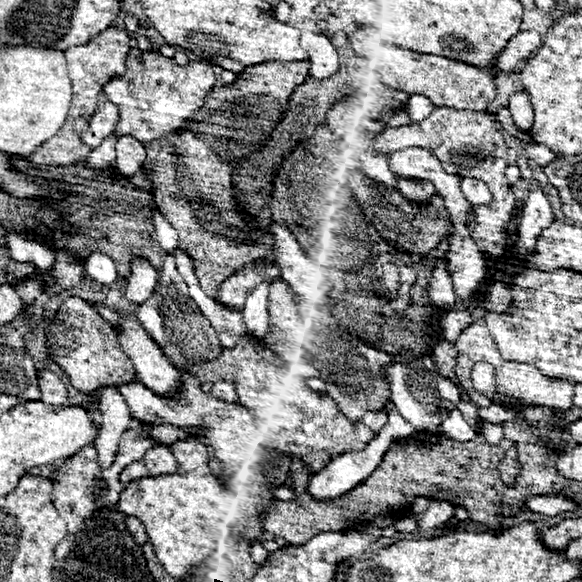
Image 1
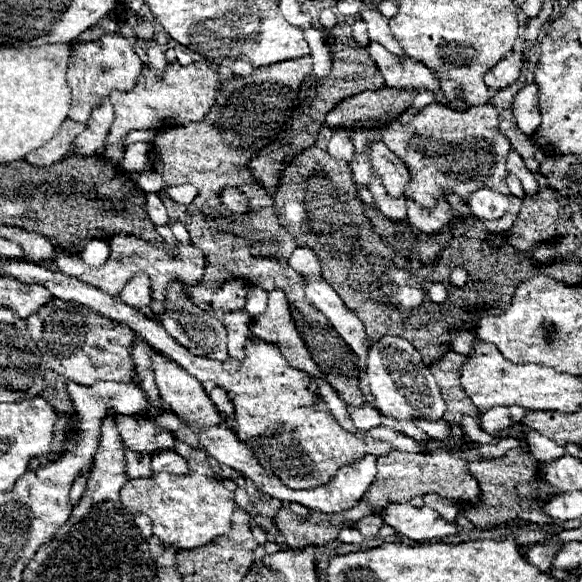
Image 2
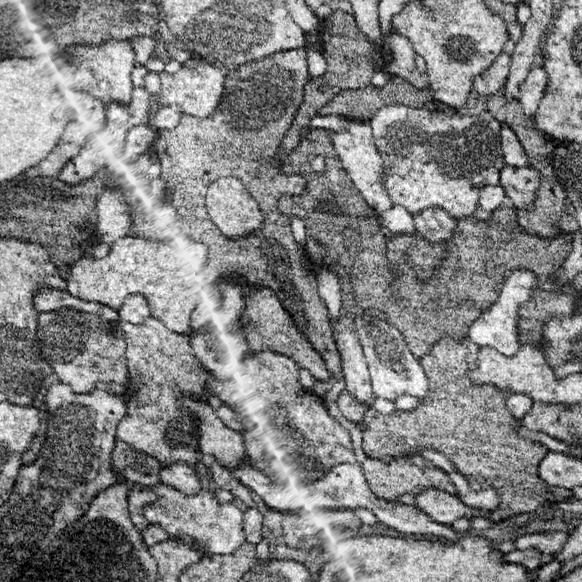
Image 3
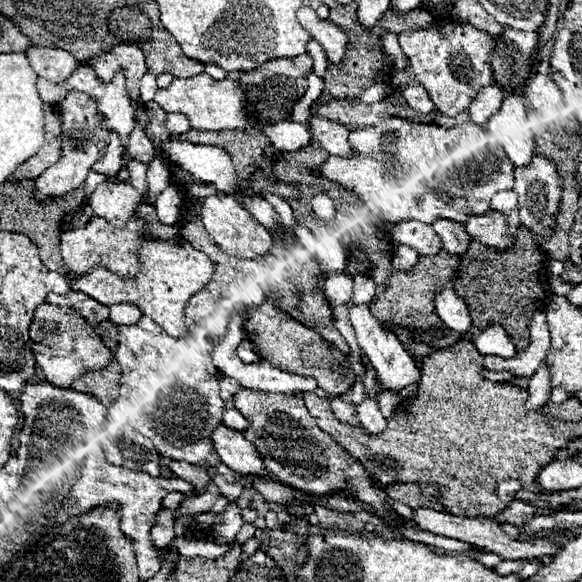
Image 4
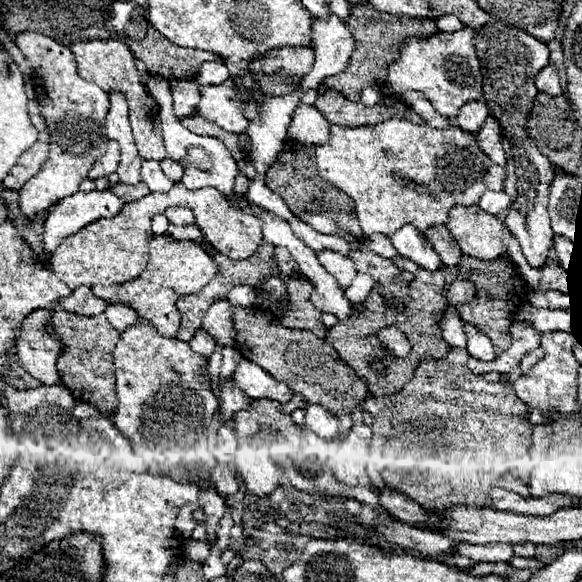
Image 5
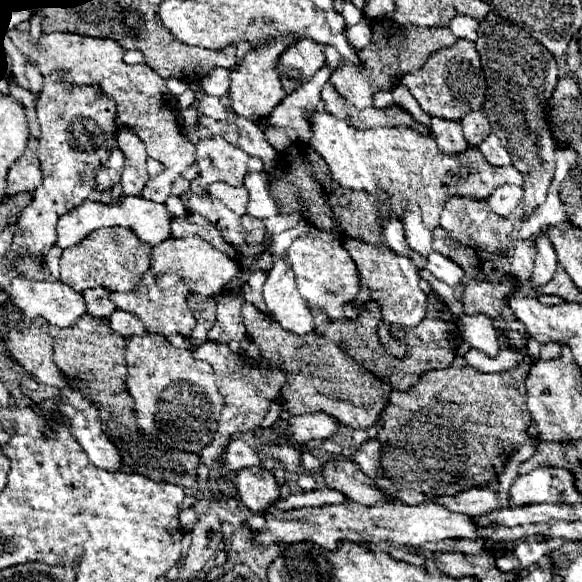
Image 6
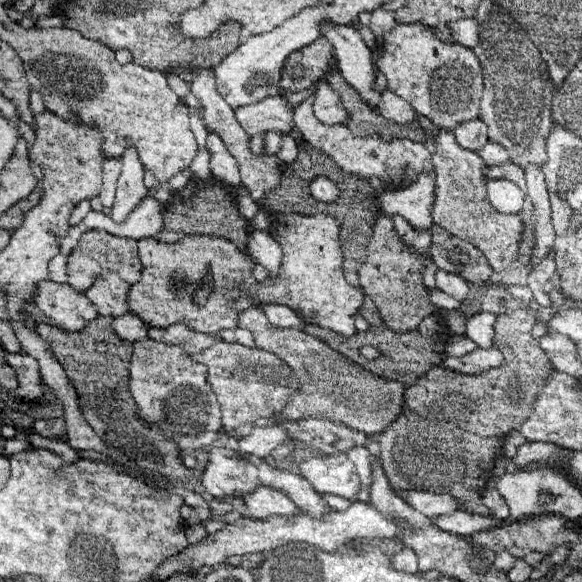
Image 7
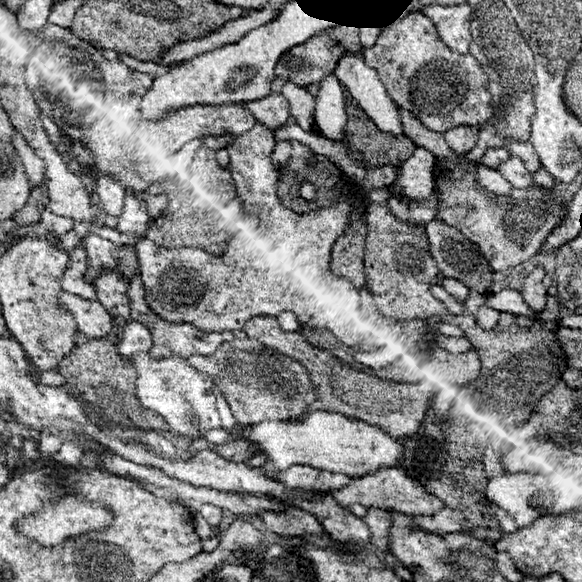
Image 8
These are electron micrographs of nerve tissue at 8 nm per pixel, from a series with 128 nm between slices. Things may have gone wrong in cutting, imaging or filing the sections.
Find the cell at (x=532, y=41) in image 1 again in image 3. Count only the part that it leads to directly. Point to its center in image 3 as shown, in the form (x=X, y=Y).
(x=494, y=81)

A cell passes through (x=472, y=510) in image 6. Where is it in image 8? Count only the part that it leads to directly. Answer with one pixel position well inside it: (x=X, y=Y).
(x=390, y=489)

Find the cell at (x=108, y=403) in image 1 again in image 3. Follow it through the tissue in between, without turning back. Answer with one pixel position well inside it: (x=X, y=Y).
(x=97, y=580)

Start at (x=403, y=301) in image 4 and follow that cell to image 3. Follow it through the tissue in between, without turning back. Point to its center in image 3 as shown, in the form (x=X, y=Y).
(x=401, y=248)

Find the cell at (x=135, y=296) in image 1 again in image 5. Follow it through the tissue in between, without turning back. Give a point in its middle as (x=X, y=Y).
(x=119, y=316)

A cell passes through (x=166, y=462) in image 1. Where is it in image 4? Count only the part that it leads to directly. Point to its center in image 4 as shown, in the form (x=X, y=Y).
(x=198, y=478)

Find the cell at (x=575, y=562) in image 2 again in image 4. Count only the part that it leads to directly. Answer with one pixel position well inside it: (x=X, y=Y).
(x=481, y=533)

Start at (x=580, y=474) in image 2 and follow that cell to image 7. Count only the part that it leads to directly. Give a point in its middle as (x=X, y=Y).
(x=540, y=492)

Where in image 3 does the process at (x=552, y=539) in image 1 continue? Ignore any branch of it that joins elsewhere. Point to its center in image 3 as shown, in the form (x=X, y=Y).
(x=531, y=560)

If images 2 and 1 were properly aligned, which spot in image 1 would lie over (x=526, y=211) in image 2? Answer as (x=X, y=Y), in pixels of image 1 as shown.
(x=527, y=205)

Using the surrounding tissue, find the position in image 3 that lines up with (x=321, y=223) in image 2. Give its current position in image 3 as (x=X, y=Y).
(x=317, y=216)

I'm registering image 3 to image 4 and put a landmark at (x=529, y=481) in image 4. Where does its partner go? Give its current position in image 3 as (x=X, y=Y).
(x=521, y=477)

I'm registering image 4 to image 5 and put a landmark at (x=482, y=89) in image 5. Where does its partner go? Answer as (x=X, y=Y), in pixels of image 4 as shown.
(x=486, y=92)

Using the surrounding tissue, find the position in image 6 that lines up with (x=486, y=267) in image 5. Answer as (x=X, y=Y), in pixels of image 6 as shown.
(x=494, y=267)

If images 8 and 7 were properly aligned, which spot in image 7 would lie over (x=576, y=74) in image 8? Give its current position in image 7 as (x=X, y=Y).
(x=581, y=78)

